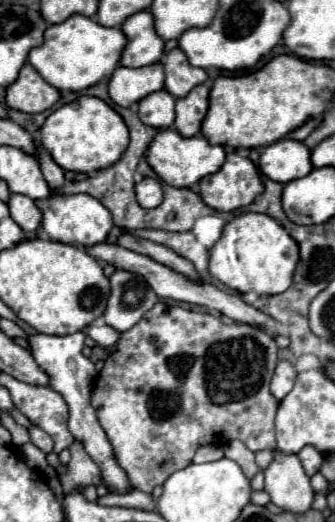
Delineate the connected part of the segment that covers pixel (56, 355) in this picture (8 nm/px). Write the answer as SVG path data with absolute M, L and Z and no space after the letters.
M75 332L75 334L67 334L67 336L47 336L47 334L27 336L31 356L39 364L39 368L49 376L49 386L55 392L59 392L69 406L69 424L71 424L69 430L71 430L71 434L75 436L77 442L81 442L85 446L87 454L101 468L101 478L107 484L109 492L129 494L133 488L131 488L131 482L127 478L127 472L115 460L111 442L107 440L107 436L105 436L105 432L103 432L103 428L97 420L97 412L91 406L91 388L93 388L93 382L97 378L97 370L95 370L93 362L81 354L83 340L85 340L83 332Z

